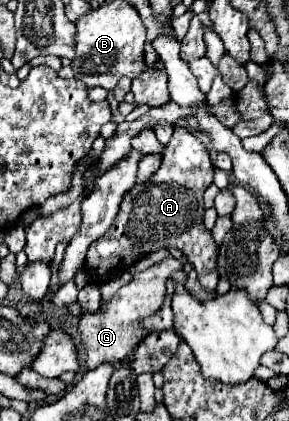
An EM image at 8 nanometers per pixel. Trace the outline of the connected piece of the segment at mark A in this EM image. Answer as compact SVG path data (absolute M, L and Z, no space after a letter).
M175 128L169 144L163 150L163 162L161 162L159 170L153 174L153 178L149 182L135 184L125 194L125 198L121 202L121 208L119 208L119 214L115 218L115 226L111 226L109 232L105 232L99 240L95 240L89 246L89 252L87 252L87 258L85 258L85 266L89 270L91 280L93 282L95 280L97 282L105 282L107 278L111 278L115 274L121 274L123 270L129 270L131 266L135 266L135 262L139 258L147 256L153 250L159 250L159 248L179 248L187 256L187 262L193 264L193 268L195 268L195 272L197 272L197 276L201 280L201 286L205 290L213 290L217 286L217 280L219 280L219 274L215 270L217 244L215 244L211 232L203 224L205 206L201 202L203 192L205 192L205 188L211 182L213 182L213 164L211 164L207 146L191 130L187 130L187 128Z

